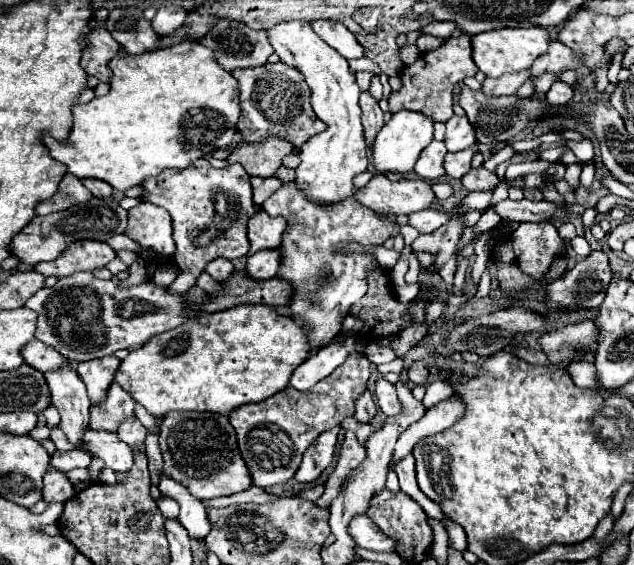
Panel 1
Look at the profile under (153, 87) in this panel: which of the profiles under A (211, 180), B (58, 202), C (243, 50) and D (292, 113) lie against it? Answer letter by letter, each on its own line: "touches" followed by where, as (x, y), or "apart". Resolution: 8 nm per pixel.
A: touches (176, 168)
B: touches (74, 175)
C: touches (213, 57)
D: touches (238, 99)

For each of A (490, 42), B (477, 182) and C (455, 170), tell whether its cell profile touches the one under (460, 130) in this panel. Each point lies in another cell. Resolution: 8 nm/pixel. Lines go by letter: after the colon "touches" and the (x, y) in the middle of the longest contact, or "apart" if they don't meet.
A: apart
B: apart
C: touches (462, 149)

